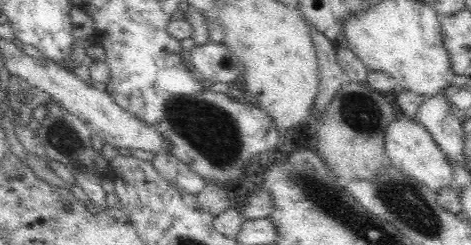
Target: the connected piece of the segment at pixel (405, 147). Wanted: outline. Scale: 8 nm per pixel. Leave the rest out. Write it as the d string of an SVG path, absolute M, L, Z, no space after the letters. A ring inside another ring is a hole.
M397 110L394 113L393 120L385 132L384 147L385 154L390 158L389 164L393 165L399 172L405 173L409 179L416 180L418 184L424 184L428 188L436 190L437 193L445 186L451 187L453 170L447 158L438 148L427 129L407 118L404 112Z

